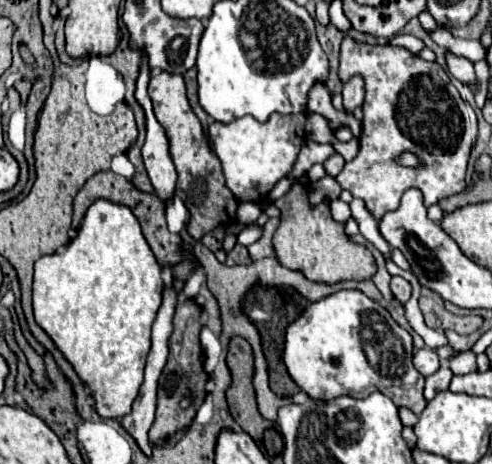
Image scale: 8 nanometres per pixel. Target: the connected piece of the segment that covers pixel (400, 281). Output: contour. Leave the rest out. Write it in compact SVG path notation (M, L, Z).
M391 277L391 291L401 303L407 303L407 299L411 297L411 285L403 277Z

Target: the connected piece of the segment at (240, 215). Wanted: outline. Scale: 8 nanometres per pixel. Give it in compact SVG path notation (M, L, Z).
M241 203L239 209L237 209L237 219L239 219L243 225L255 223L255 221L259 219L259 215L261 215L261 209L259 209L259 205L255 205L255 203Z

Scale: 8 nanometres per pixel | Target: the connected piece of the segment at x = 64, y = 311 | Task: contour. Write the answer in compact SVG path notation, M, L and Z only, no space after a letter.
M99 199L87 209L85 219L77 229L77 237L65 247L65 251L43 255L35 261L35 321L75 367L85 385L93 389L95 409L101 417L121 419L131 411L131 405L143 383L145 359L151 349L151 325L161 305L161 291L161 265L147 245L137 217L127 205L107 199Z

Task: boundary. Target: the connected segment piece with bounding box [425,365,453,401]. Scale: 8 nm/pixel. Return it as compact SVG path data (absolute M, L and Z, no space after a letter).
M443 365L437 373L429 375L427 385L425 385L425 399L431 401L439 391L447 391L449 383L451 383L451 377L453 377L453 373L447 365Z

